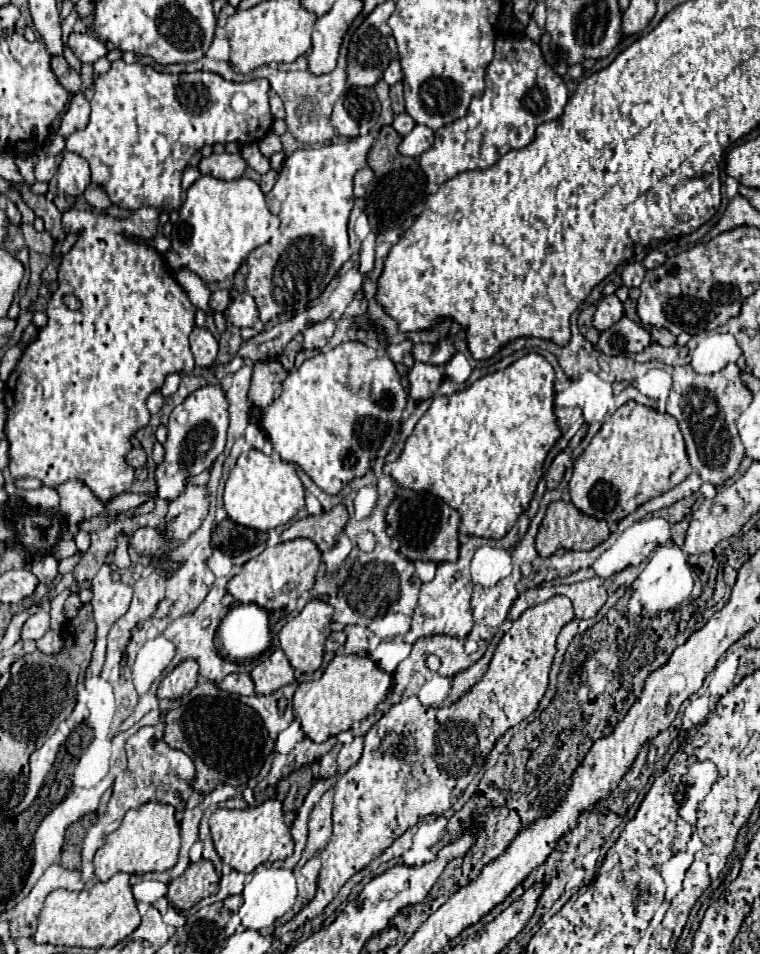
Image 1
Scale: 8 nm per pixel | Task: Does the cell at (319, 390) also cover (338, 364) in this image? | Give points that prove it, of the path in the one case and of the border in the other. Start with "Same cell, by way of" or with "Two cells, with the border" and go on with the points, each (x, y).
Same cell, by way of (328, 376)

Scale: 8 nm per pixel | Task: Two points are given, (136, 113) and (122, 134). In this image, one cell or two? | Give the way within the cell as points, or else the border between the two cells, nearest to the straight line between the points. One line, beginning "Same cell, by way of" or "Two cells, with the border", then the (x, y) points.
Same cell, by way of (127, 121)

